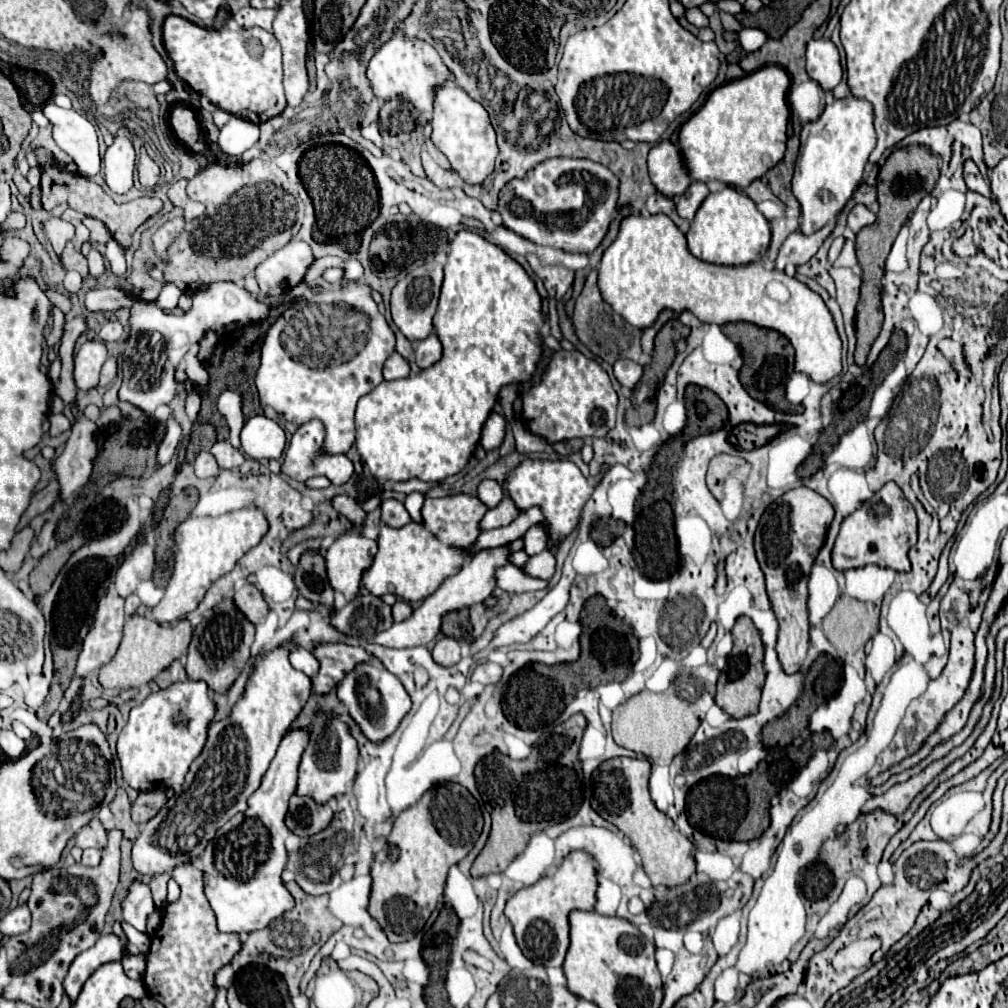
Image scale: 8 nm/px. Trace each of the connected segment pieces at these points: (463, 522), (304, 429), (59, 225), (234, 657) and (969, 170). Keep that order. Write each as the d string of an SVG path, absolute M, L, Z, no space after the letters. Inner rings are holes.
M448 495L440 499L426 499L422 507L422 521L410 521L408 525L394 529L380 527L378 553L364 573L362 583L374 593L396 593L406 603L420 603L430 597L444 579L462 569L466 549L472 547L480 535L480 521L488 507L476 495Z
M312 419L308 423L300 425L298 431L290 439L290 447L286 451L286 459L282 463L282 471L288 477L292 477L292 479L296 479L300 483L304 483L310 477L324 475L324 477L328 477L332 481L332 485L344 485L354 473L352 461L346 455L318 455L318 449L322 447L322 443L324 443L324 427L320 425L320 421Z
M50 219L46 223L46 233L48 233L50 241L52 241L52 247L54 247L56 255L62 257L66 243L72 241L72 237L74 237L74 227L70 223L62 221L62 219Z
M224 599L216 605L214 613L196 625L192 643L186 659L186 675L192 681L204 681L208 689L216 693L226 693L230 685L240 677L248 659L250 647L254 643L254 625L234 607L232 599Z
M966 161L966 165L964 165L964 181L970 191L976 191L988 199L994 199L994 195L990 193L988 181L980 175L980 171L976 169L976 165L972 165L972 161Z

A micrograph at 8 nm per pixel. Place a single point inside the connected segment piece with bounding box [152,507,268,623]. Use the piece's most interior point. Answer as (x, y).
(206, 548)

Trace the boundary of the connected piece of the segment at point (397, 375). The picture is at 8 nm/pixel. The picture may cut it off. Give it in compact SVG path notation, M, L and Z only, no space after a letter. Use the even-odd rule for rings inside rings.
M392 353L388 357L388 361L384 363L384 371L382 371L386 381L404 379L404 377L408 377L408 373L410 373L410 367L408 367L408 363L398 353Z

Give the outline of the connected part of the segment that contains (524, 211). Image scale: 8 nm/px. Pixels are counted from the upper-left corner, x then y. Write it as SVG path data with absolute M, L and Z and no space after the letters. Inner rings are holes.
M552 157L530 169L524 179L512 179L508 185L504 185L504 189L500 191L498 213L502 215L504 225L508 229L530 239L536 245L548 245L568 253L592 253L608 231L608 225L616 211L616 199L618 181L608 167L594 163L590 159Z

